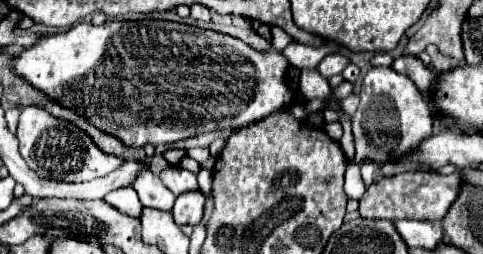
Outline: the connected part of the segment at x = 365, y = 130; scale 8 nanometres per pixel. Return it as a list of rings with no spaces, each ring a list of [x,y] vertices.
[[[373,66],[363,78],[361,104],[351,124],[355,134],[355,162],[359,164],[359,160],[369,158],[381,164],[403,156],[433,134],[433,110],[429,110],[425,96],[405,74],[397,74],[391,66]]]

